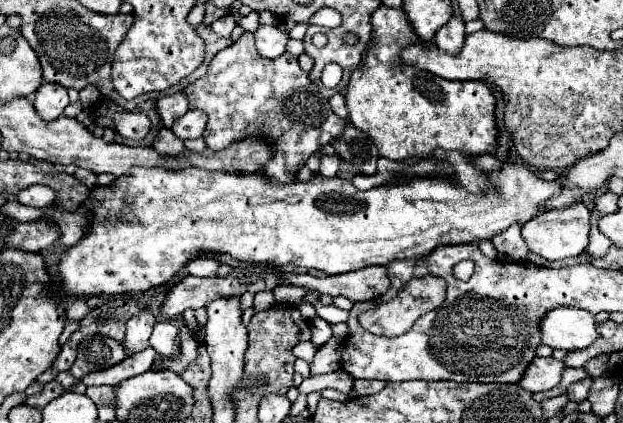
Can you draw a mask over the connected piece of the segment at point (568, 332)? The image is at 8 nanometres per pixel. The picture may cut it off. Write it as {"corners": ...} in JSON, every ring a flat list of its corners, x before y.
{"corners":[[559,306,545,312,541,318,541,342,549,348,567,352,583,350,597,338,595,326,593,314,579,308]]}

